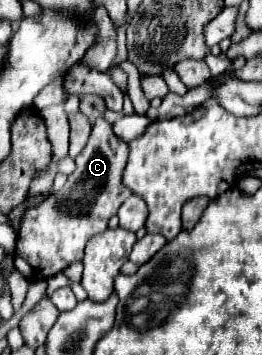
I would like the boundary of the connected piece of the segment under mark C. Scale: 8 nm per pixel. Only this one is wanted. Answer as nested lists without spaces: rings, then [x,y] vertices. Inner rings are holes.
[[[100,115],[94,123],[86,149],[76,157],[76,169],[68,177],[58,201],[42,201],[28,209],[20,219],[20,237],[16,243],[16,269],[30,281],[48,279],[68,265],[82,261],[90,237],[108,227],[108,219],[118,213],[120,205],[132,195],[122,185],[122,169],[128,159],[128,145],[114,135],[112,123]]]

